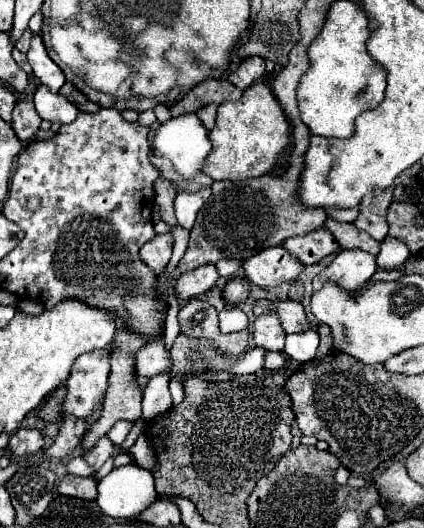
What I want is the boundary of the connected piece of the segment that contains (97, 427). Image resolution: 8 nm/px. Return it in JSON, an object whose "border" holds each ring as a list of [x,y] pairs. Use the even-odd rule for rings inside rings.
{"border":[[[118,328],[116,336],[114,336],[114,352],[112,352],[112,358],[110,358],[110,376],[108,376],[108,390],[106,390],[106,396],[104,396],[104,402],[102,402],[102,412],[100,412],[100,418],[88,428],[86,436],[82,438],[82,452],[88,452],[90,448],[94,448],[94,444],[98,442],[98,438],[106,436],[108,430],[118,422],[118,420],[140,420],[142,418],[142,390],[136,382],[136,376],[134,376],[134,360],[130,360],[130,352],[134,352],[134,348],[140,348],[140,344],[146,344],[148,340],[142,340],[142,336],[134,336],[134,332],[126,332],[126,328]]]}

